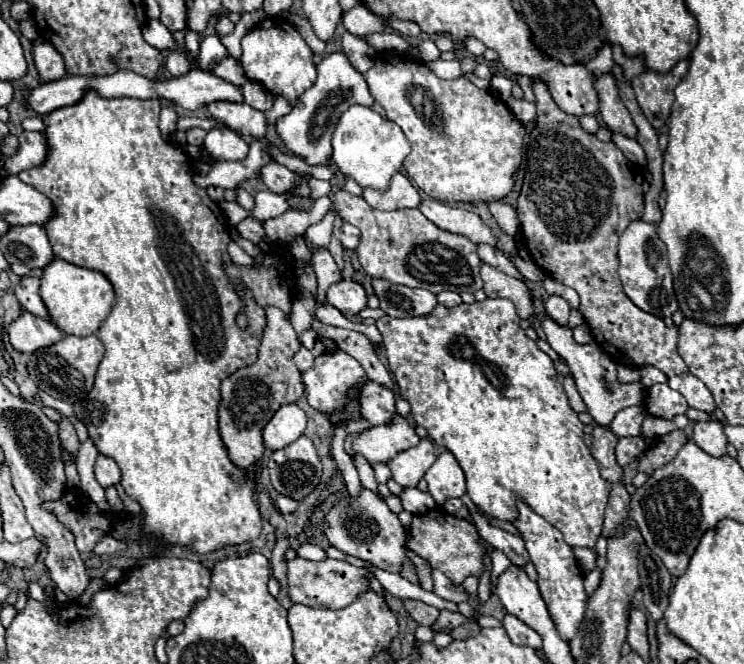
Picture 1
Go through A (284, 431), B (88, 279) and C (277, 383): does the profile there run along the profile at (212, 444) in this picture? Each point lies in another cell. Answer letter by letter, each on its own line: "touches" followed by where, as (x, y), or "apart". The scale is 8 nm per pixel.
A: apart
B: touches (104, 275)
C: touches (219, 396)

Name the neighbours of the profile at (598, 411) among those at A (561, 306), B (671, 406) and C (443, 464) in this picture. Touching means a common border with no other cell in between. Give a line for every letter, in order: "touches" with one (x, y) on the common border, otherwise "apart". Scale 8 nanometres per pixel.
A: touches (554, 320)
B: touches (643, 397)
C: apart

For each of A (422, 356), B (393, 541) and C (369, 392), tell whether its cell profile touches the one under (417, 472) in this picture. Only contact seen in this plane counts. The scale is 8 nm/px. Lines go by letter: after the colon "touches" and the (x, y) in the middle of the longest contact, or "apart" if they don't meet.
A: touches (434, 442)
B: apart
C: apart

